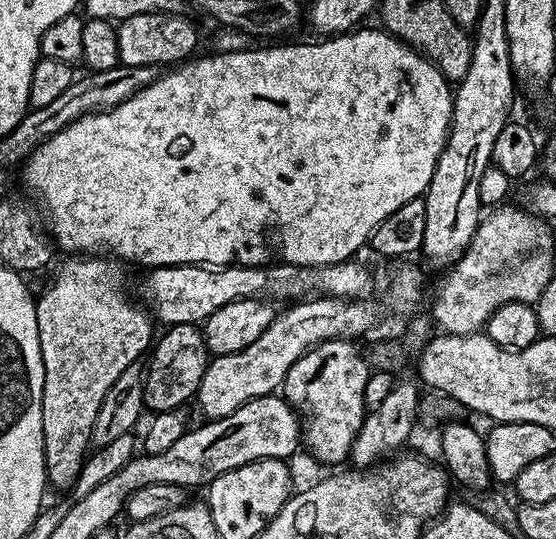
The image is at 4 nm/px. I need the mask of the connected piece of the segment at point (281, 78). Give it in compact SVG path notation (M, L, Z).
M358 28L329 40L302 42L299 46L270 44L267 50L247 48L227 54L210 52L207 58L183 61L159 73L152 84L124 100L124 104L116 104L116 108L98 114L86 114L56 132L56 136L44 140L44 144L30 153L21 170L27 188L39 198L37 201L48 219L55 243L78 256L113 256L127 263L139 262L145 268L221 268L231 263L265 267L271 264L331 266L353 259L357 250L369 243L374 229L388 220L396 208L404 208L408 200L425 195L432 172L436 172L436 162L450 136L450 123L454 120L454 90L438 67L426 55L418 53L385 29L366 29Z

